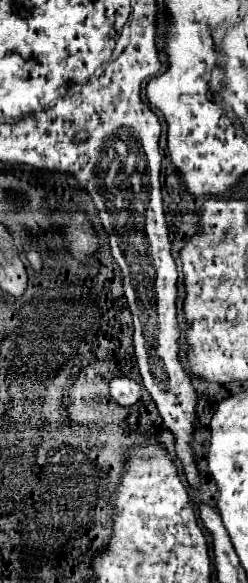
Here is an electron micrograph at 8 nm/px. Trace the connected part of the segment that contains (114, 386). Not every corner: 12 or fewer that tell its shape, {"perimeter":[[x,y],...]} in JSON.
{"perimeter":[[126,376],[110,382],[110,396],[120,406],[140,400],[140,386]]}

